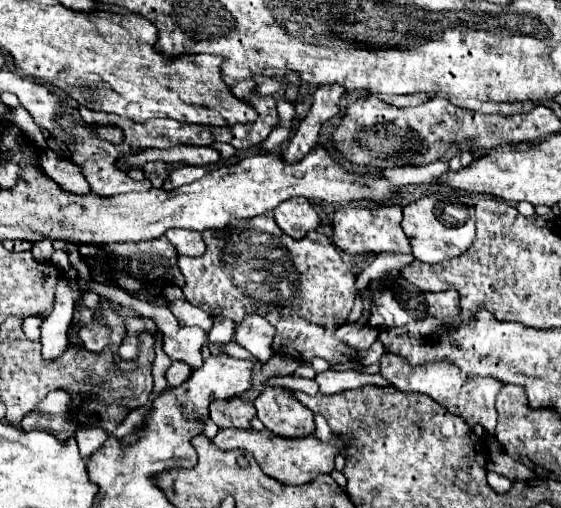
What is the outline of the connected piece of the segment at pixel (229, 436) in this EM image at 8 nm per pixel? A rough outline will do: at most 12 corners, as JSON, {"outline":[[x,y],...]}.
{"outline":[[221,428],[219,450],[251,452],[267,476],[295,486],[331,472],[341,438],[285,440]]}

